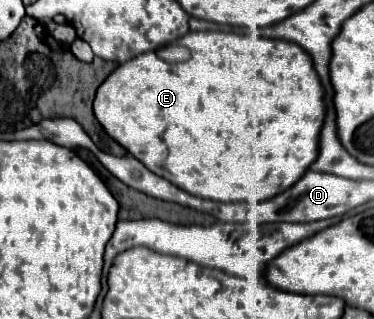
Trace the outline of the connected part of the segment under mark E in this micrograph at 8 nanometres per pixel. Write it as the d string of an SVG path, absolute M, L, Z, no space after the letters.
M192 31L180 37L180 45L184 45L190 51L188 61L180 63L168 63L160 59L154 51L142 53L132 57L130 61L118 65L106 81L98 87L94 97L94 117L104 127L104 131L120 143L130 155L134 155L138 161L142 161L152 173L164 177L166 181L174 183L176 187L188 191L190 195L212 199L212 201L246 201L246 203L260 203L266 199L272 199L274 193L282 193L288 189L288 185L294 185L312 165L318 153L316 137L320 135L320 125L324 121L324 103L322 103L322 85L318 81L318 75L314 71L312 59L304 49L298 45L292 45L288 41L276 41L276 39L264 39L254 35L236 35L236 33L222 33L222 31Z

